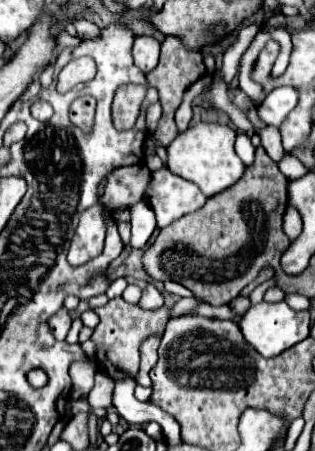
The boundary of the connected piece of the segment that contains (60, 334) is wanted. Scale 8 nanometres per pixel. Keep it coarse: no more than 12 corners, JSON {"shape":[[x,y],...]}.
{"shape":[[64,307],[50,319],[50,329],[58,341],[66,339],[70,315]]}

